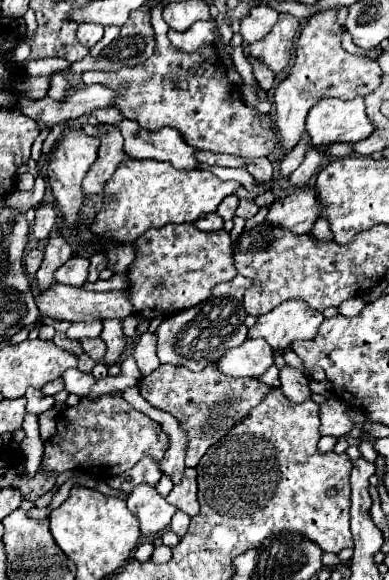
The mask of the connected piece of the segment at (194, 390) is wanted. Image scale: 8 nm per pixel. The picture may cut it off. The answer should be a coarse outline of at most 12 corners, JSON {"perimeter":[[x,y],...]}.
{"perimeter":[[161,364],[141,396],[189,432],[187,466],[271,388]]}

